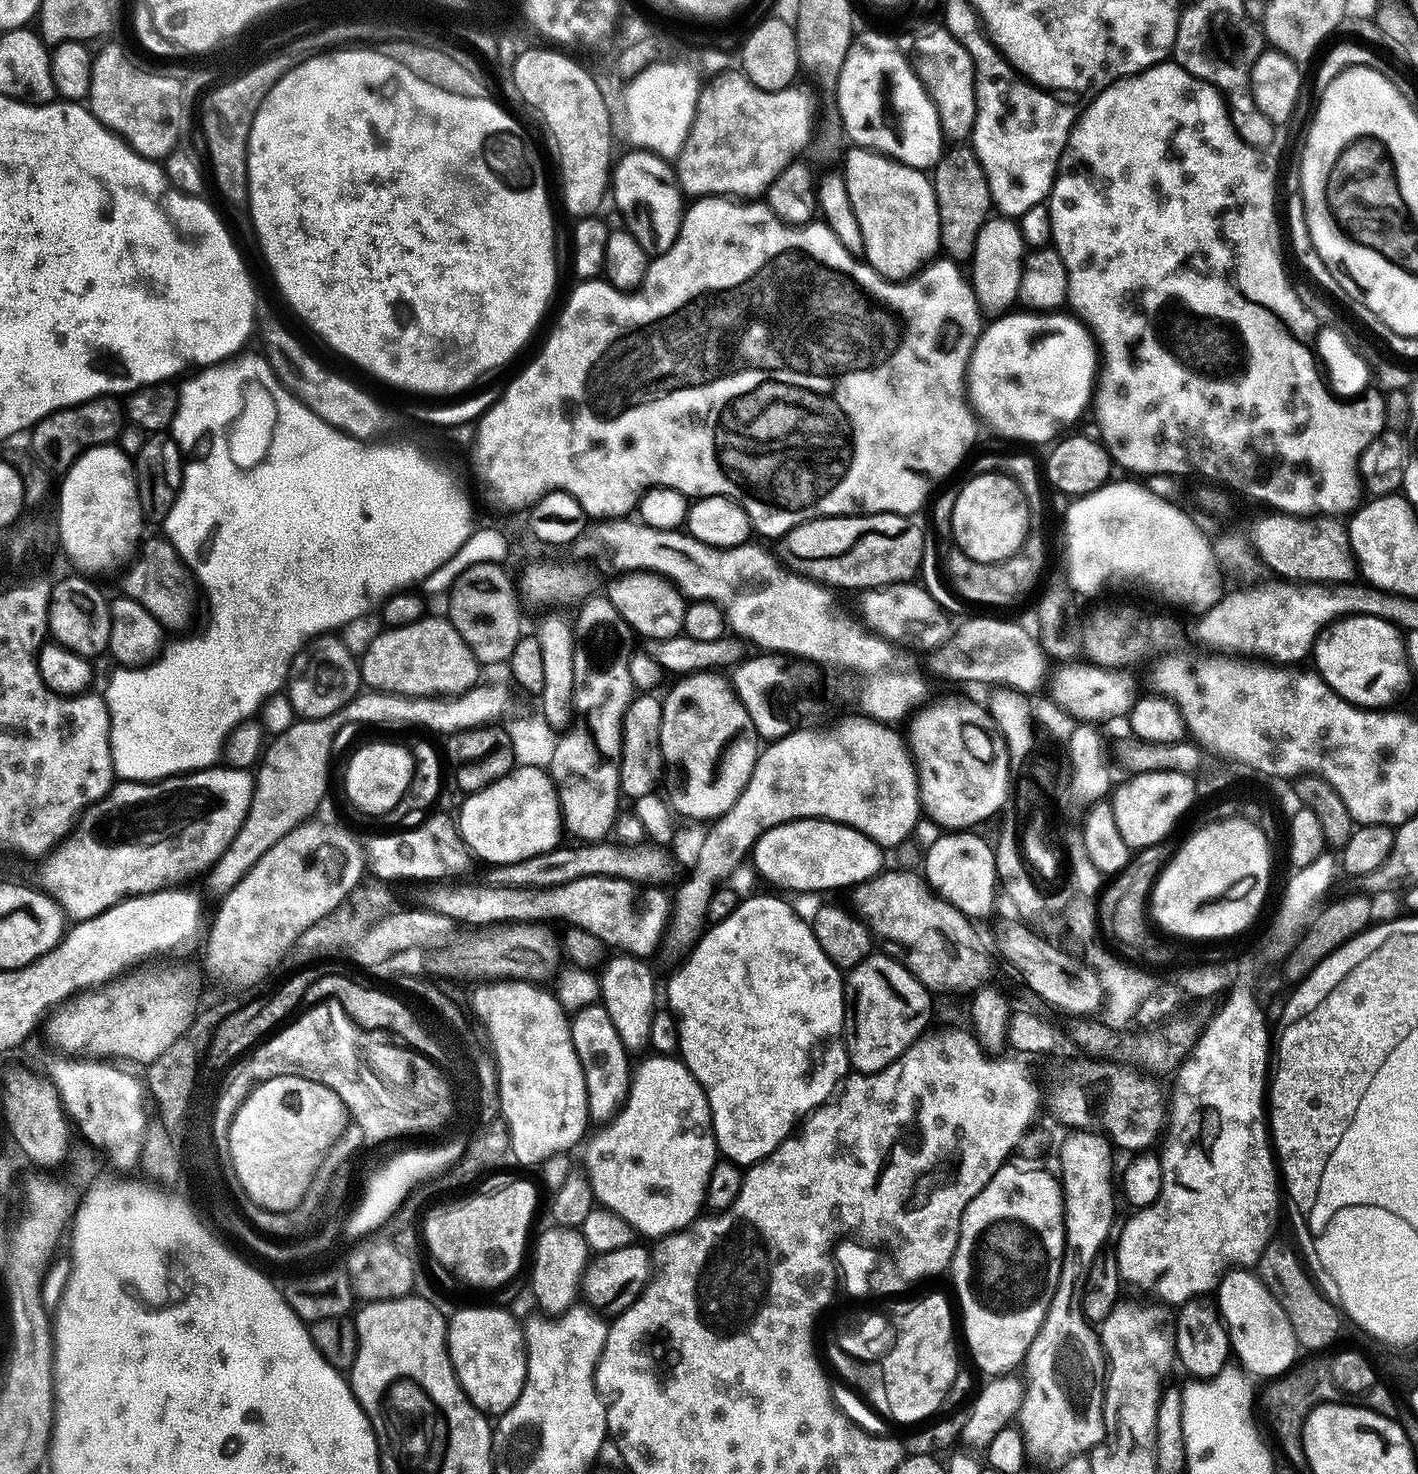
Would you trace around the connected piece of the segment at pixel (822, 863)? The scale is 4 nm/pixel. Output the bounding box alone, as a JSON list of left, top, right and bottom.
[750,820,882,892]

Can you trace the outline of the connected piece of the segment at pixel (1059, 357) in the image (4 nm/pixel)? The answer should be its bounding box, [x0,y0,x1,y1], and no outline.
[968,310,1098,444]

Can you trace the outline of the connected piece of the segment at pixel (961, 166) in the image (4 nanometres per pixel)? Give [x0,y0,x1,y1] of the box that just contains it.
[930,142,994,262]

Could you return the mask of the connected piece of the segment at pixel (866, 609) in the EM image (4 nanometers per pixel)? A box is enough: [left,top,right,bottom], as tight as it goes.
[862,582,954,648]

